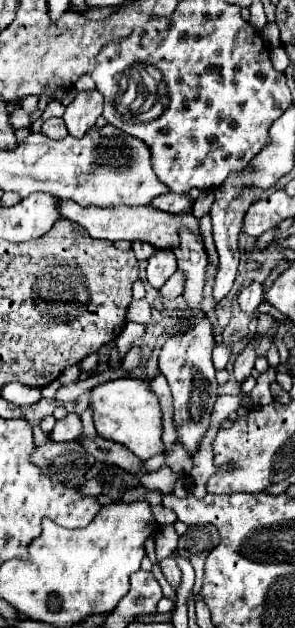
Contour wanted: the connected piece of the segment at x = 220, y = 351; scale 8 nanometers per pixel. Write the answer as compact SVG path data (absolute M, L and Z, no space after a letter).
M215 339L215 347L213 347L213 365L215 365L215 369L225 369L229 359L231 359L231 347L225 341Z

